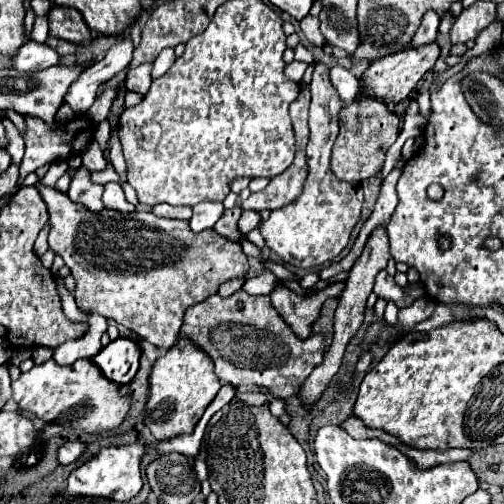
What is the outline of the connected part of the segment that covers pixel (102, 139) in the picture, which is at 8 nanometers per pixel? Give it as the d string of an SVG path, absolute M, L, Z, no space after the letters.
M107 119L95 127L94 136L95 141L99 144L102 151L104 151L110 136L110 124Z

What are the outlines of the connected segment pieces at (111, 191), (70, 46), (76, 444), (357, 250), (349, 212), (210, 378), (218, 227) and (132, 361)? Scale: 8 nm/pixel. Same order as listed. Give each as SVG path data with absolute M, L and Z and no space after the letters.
M107 183L105 185L105 193L103 193L103 203L107 209L115 209L115 211L135 211L135 205L131 205L125 195L121 185L117 183Z
M47 37L45 41L51 49L55 49L59 55L71 55L77 51L77 45L75 43L69 43L69 41L63 41L63 39L55 39L55 37Z
M69 441L65 443L61 449L59 449L59 463L61 465L69 465L69 463L75 463L81 453L85 451L85 443L81 441Z
M401 167L393 169L393 171L383 179L381 195L379 195L379 199L377 199L377 203L375 203L375 211L373 211L373 215L369 217L369 221L363 225L363 229L361 229L361 233L359 233L355 245L351 247L351 251L349 251L339 263L331 263L331 265L323 267L323 269L319 271L319 279L327 281L329 277L333 277L333 275L337 275L337 273L341 273L341 271L349 271L349 269L353 267L353 263L357 261L357 257L361 255L361 251L363 251L363 247L365 247L369 235L371 235L377 227L385 227L385 225L389 223L389 219L391 219L391 215L393 215L393 211L395 211L395 207L397 207L397 191L395 191L395 185L397 185L399 175L401 175Z
M321 61L313 67L311 79L311 111L309 111L309 143L307 143L307 179L303 183L301 195L283 205L281 209L271 211L271 217L259 227L265 245L275 251L285 263L301 269L311 269L335 259L347 245L353 227L361 219L363 205L363 189L357 183L347 183L335 179L329 159L333 143L339 135L339 111L343 109L343 101L339 93L331 85L329 67Z
M179 339L153 367L149 379L151 395L145 405L145 425L151 429L157 441L173 439L175 435L189 435L195 423L203 417L207 405L215 399L221 389L219 379L213 371L213 361L195 347L189 339Z
M235 205L233 209L229 209L229 211L225 211L223 215L221 215L221 219L215 223L215 231L219 233L219 235L223 235L223 237L241 237L239 235L239 229L237 229L237 221L239 221L239 215L241 215L241 207L239 205Z
M119 337L111 341L107 347L103 347L91 361L113 383L127 385L131 383L131 379L139 369L139 357L141 357L139 343Z

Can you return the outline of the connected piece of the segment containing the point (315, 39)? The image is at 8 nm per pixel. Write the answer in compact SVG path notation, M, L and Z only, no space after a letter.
M307 15L305 19L301 19L301 31L303 31L305 37L307 37L313 45L317 45L317 47L321 47L321 45L325 43L325 39L323 39L323 35L321 35L321 31L319 31L319 19L317 19L317 17Z

